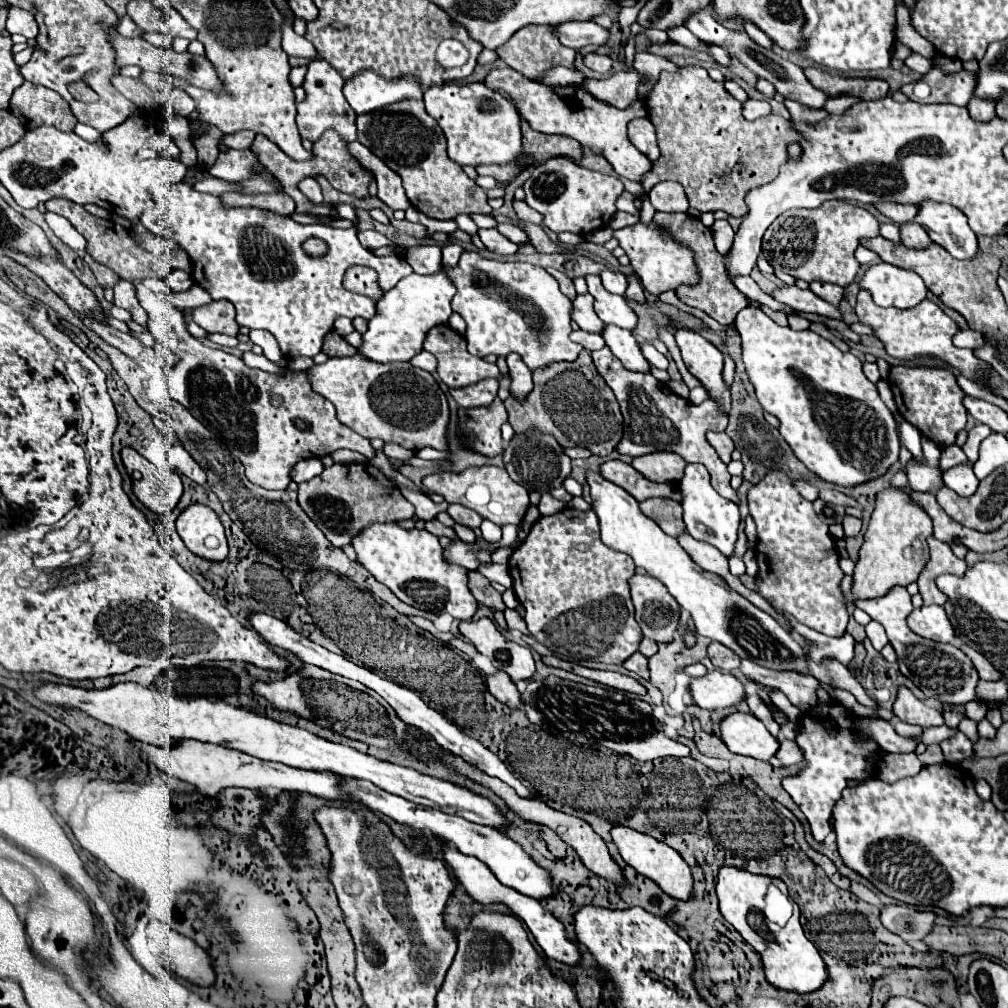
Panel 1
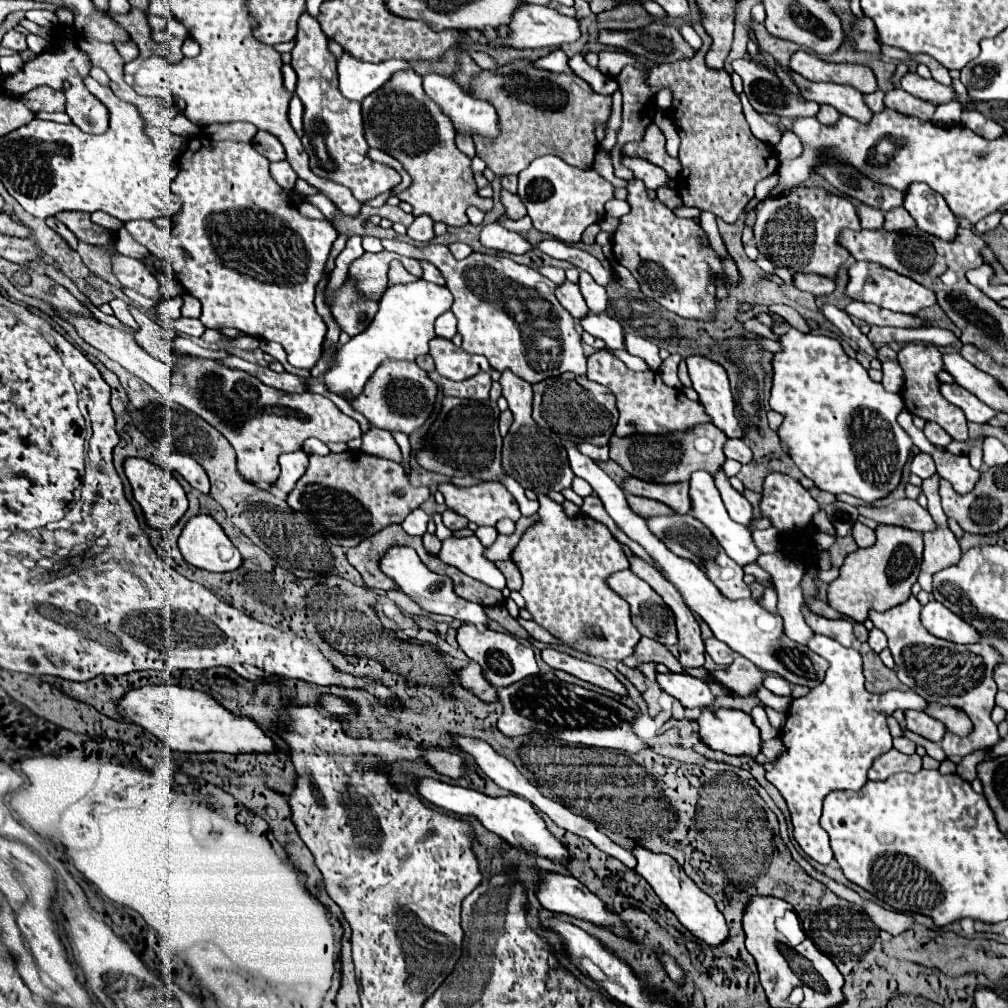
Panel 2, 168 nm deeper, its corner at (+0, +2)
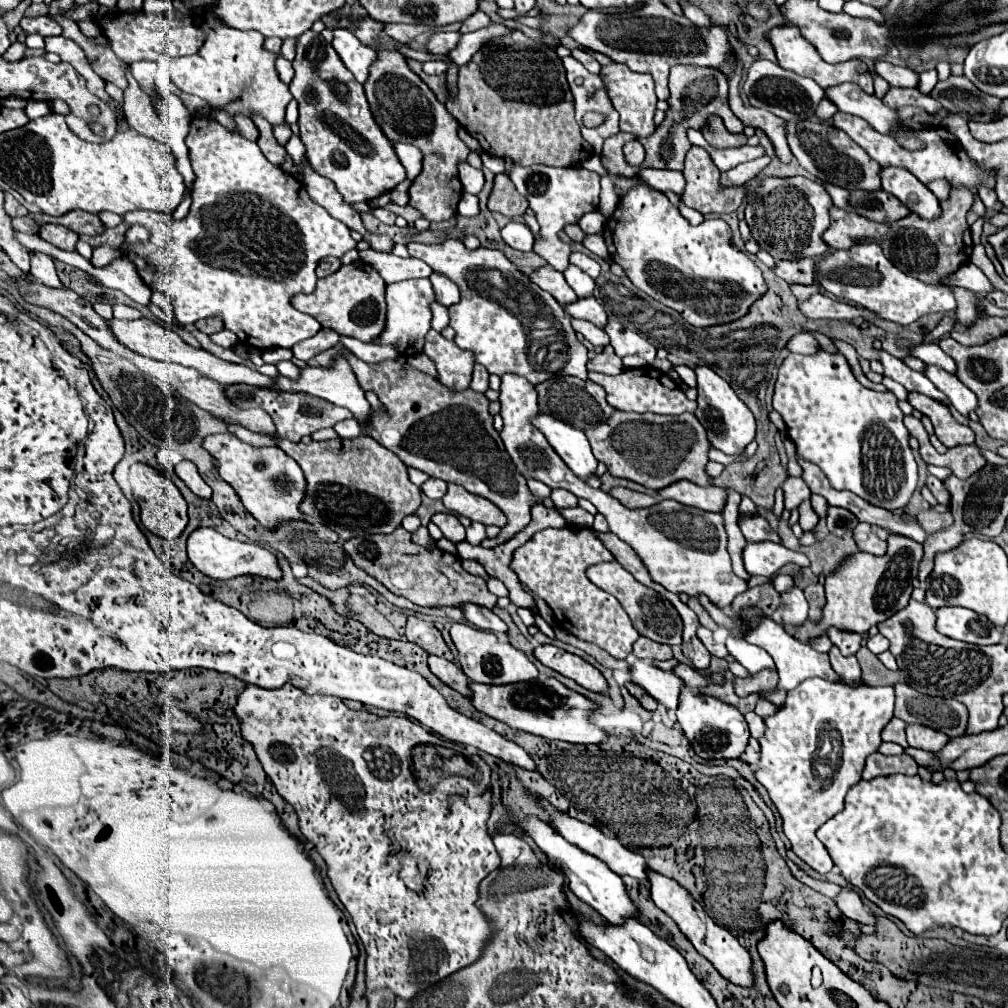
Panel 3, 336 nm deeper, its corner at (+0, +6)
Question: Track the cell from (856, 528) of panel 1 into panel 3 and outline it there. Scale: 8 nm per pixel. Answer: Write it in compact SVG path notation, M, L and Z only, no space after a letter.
M865 522L857 524L857 528L853 530L853 536L861 552L869 552L875 556L883 556L887 552L887 542L883 542L877 534L873 534L871 526Z

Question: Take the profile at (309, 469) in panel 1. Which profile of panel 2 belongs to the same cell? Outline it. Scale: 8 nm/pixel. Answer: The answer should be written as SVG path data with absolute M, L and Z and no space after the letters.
M303 450L293 452L293 454L281 454L279 464L281 464L281 476L277 478L275 486L287 494L293 490L295 482L305 474L305 468L309 464L307 454Z

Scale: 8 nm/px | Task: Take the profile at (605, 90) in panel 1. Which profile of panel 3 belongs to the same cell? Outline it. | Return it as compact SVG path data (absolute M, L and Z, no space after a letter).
M513 30L513 36L501 36L501 40L485 44L485 48L477 52L469 64L461 66L457 72L457 96L447 92L445 106L457 118L457 122L479 140L485 152L511 158L523 166L573 166L593 154L591 148L583 148L583 136L575 122L573 96L567 88L561 58L555 54L555 48L525 36L521 30Z

